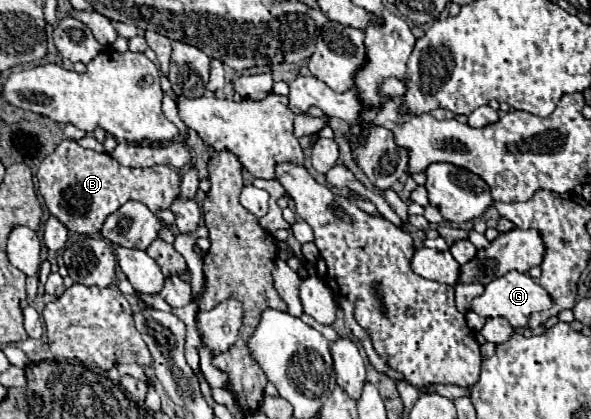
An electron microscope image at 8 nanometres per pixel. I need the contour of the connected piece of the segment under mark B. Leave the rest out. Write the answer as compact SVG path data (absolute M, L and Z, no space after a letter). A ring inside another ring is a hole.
M64 139L54 153L50 153L38 167L38 187L48 211L68 229L82 235L94 235L110 213L120 209L126 201L144 203L152 213L170 209L178 195L180 175L174 167L154 165L148 169L132 169L120 165L108 153L82 149L76 141Z

